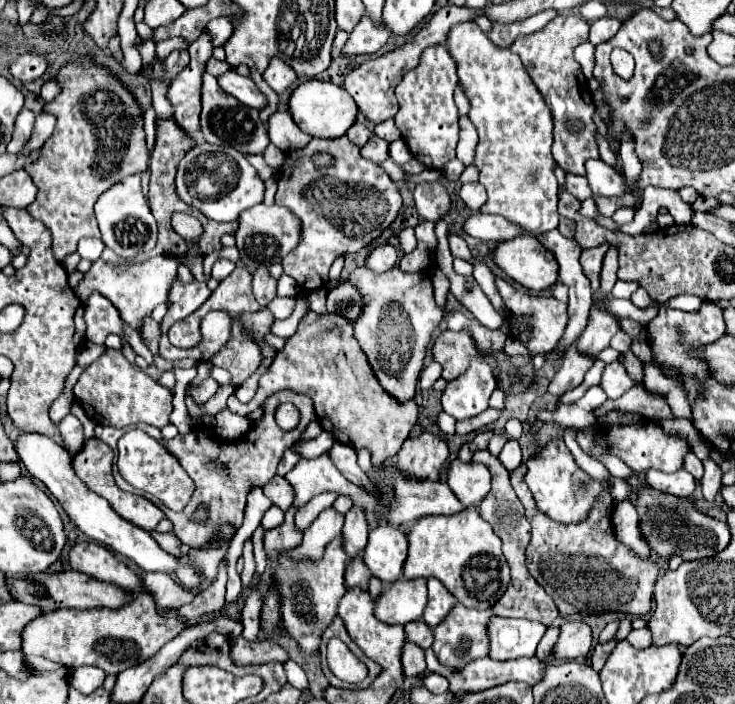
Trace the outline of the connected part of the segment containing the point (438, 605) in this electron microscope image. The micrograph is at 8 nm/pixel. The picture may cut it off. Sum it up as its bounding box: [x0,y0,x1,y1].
[424,579,458,627]

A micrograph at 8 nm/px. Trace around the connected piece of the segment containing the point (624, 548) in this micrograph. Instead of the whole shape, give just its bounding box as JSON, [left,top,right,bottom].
[510,464,660,615]

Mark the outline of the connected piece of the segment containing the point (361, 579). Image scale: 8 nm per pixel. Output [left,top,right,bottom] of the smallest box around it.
[346,555,370,589]

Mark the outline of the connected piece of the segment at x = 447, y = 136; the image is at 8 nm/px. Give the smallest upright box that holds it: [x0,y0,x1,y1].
[394,45,458,169]

